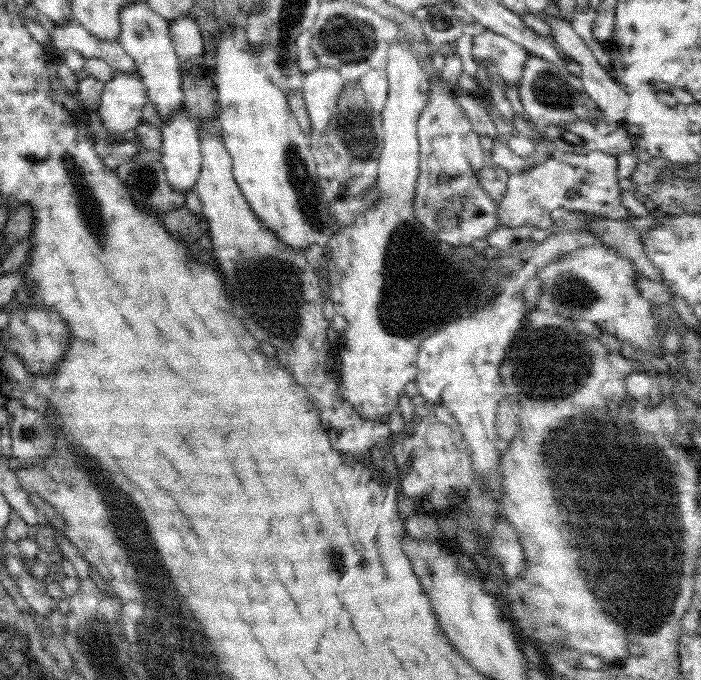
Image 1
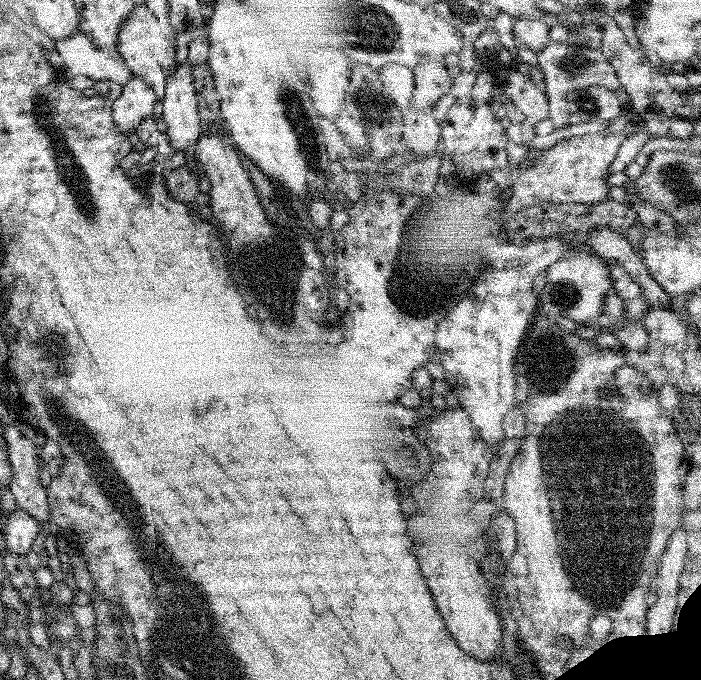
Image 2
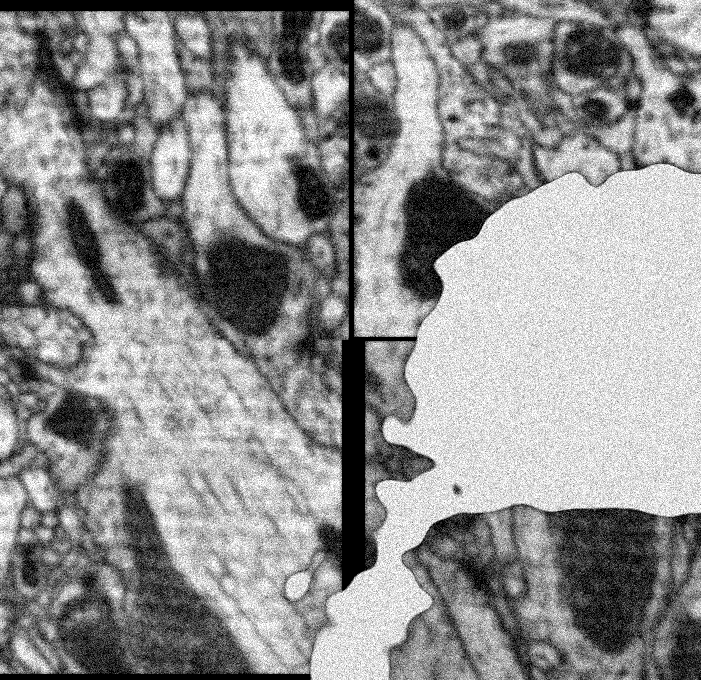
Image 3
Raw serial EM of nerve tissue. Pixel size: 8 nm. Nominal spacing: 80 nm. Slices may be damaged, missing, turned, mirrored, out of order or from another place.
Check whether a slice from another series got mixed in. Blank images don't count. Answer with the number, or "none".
none

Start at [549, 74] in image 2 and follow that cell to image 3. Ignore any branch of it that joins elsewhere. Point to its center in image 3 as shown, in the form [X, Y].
[590, 56]

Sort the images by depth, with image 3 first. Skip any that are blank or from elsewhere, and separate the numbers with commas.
3, 1, 2

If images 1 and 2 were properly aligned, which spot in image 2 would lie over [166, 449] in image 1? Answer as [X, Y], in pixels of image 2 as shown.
[165, 428]

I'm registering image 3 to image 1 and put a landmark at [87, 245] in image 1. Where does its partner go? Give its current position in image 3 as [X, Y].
[73, 250]

